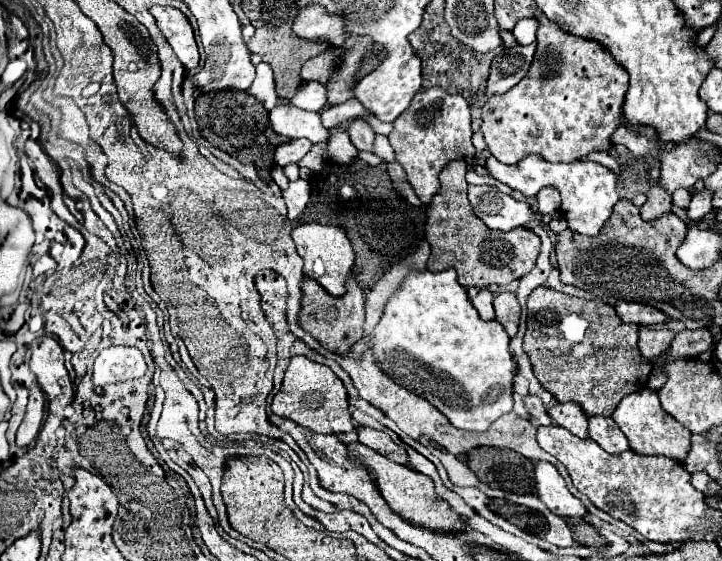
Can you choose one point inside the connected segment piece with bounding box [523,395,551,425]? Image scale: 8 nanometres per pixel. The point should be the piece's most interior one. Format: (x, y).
(534, 406)

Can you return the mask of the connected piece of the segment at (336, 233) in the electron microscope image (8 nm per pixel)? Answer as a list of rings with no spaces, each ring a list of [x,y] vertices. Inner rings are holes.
[[[301,223],[293,229],[293,241],[295,241],[295,249],[299,253],[299,257],[305,261],[305,275],[315,279],[317,283],[321,283],[331,295],[339,297],[345,293],[345,277],[349,273],[349,269],[353,267],[353,247],[347,239],[347,235],[343,233],[343,229],[335,227],[335,225],[321,225],[321,223]]]

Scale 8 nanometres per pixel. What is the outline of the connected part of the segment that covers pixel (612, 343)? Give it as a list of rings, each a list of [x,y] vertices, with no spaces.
[[[539,287],[531,293],[531,297],[527,299],[527,307],[529,307],[529,317],[527,317],[527,333],[525,333],[525,341],[523,341],[523,351],[529,355],[531,359],[531,365],[533,365],[533,373],[535,377],[543,383],[543,387],[561,403],[565,401],[575,401],[583,407],[583,411],[587,415],[605,415],[609,417],[613,411],[615,411],[615,405],[619,405],[619,401],[639,389],[645,389],[647,387],[647,379],[651,375],[651,363],[643,359],[643,355],[639,353],[639,347],[637,347],[637,339],[639,339],[639,327],[637,325],[631,325],[631,323],[625,323],[617,313],[615,313],[615,307],[603,303],[601,299],[593,299],[593,301],[587,301],[587,299],[579,299],[579,297],[569,297],[565,293],[559,293],[559,291],[553,291],[553,289],[547,289],[547,287]]]

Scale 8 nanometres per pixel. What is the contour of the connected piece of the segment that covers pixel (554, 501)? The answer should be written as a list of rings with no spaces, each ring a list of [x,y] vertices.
[[[547,461],[535,463],[535,483],[537,483],[537,497],[559,517],[585,517],[587,509],[583,503],[573,497],[567,489],[565,479],[557,471],[555,465]]]

